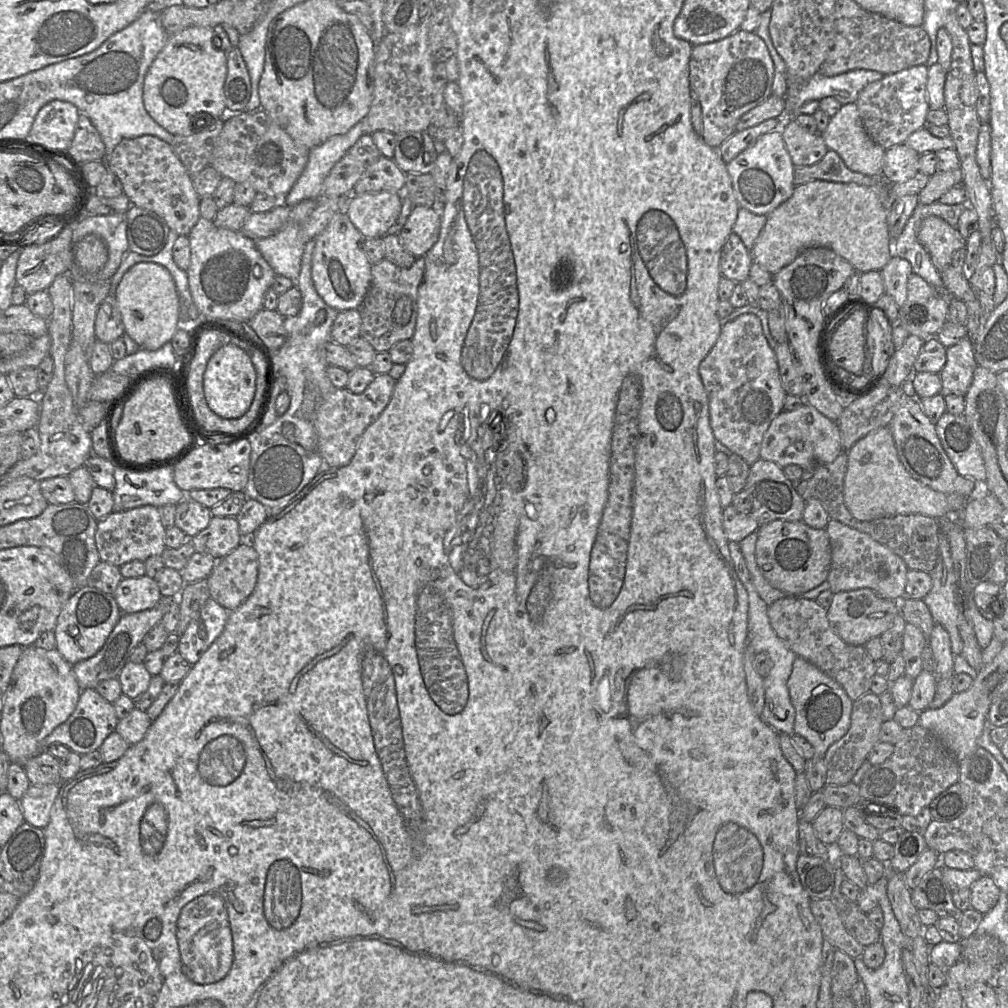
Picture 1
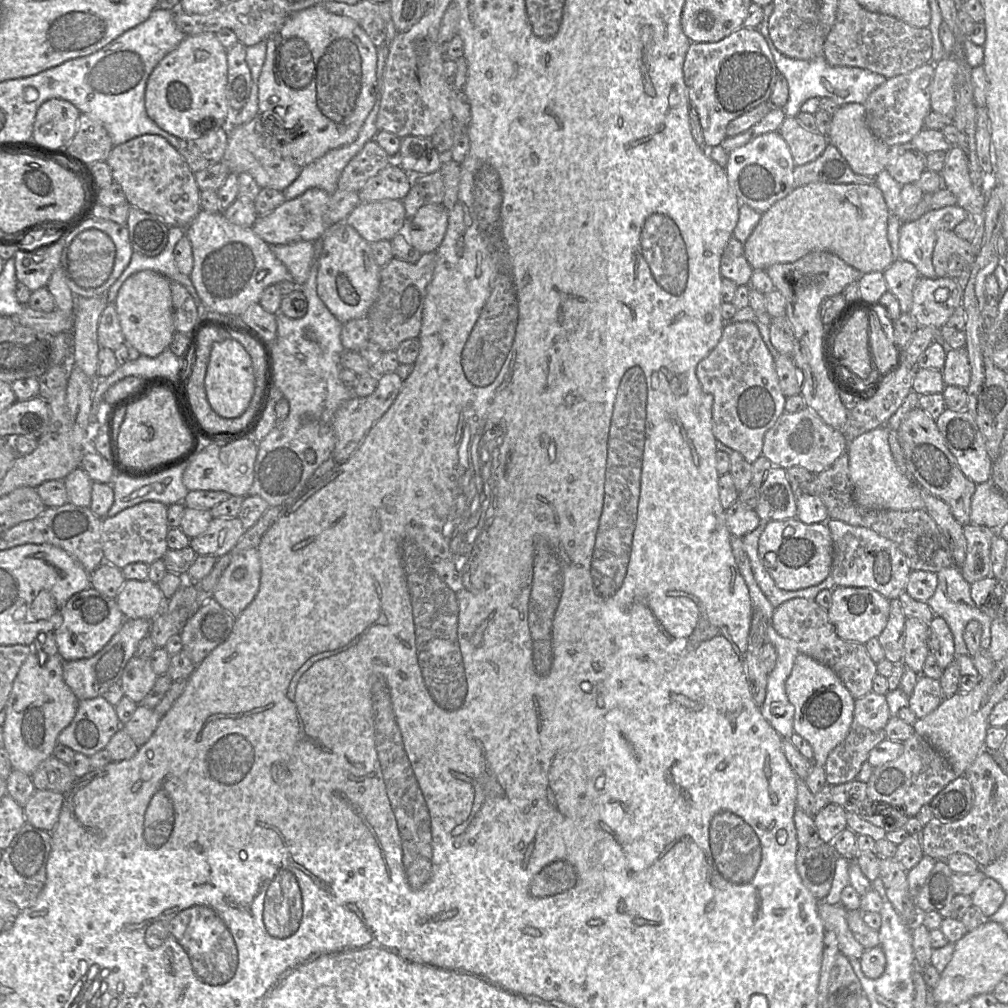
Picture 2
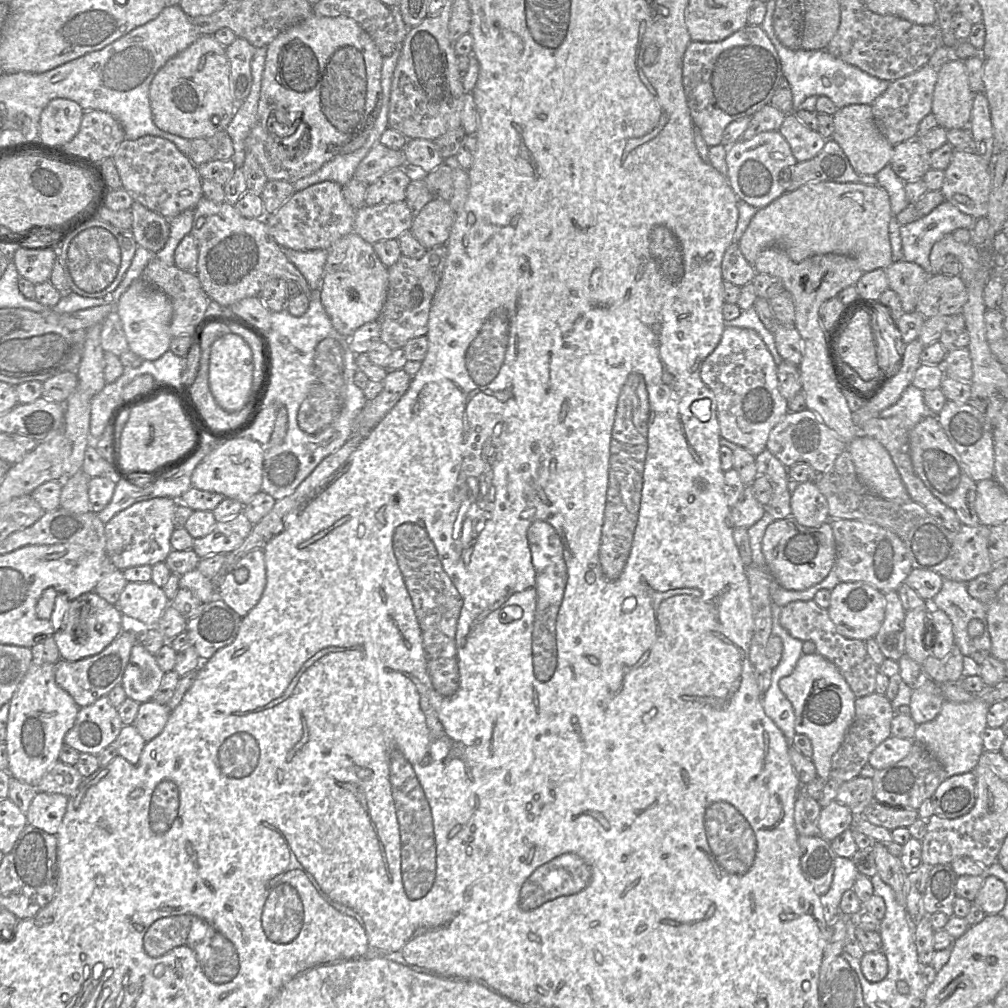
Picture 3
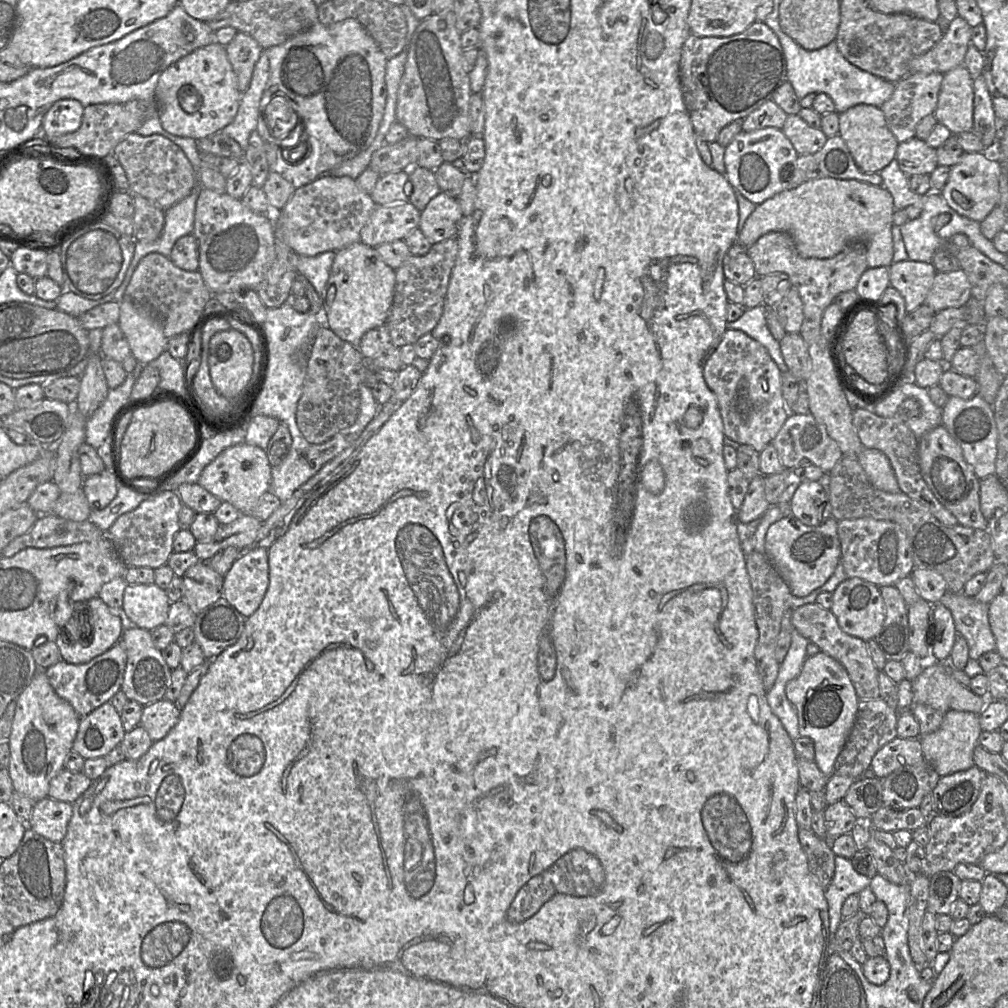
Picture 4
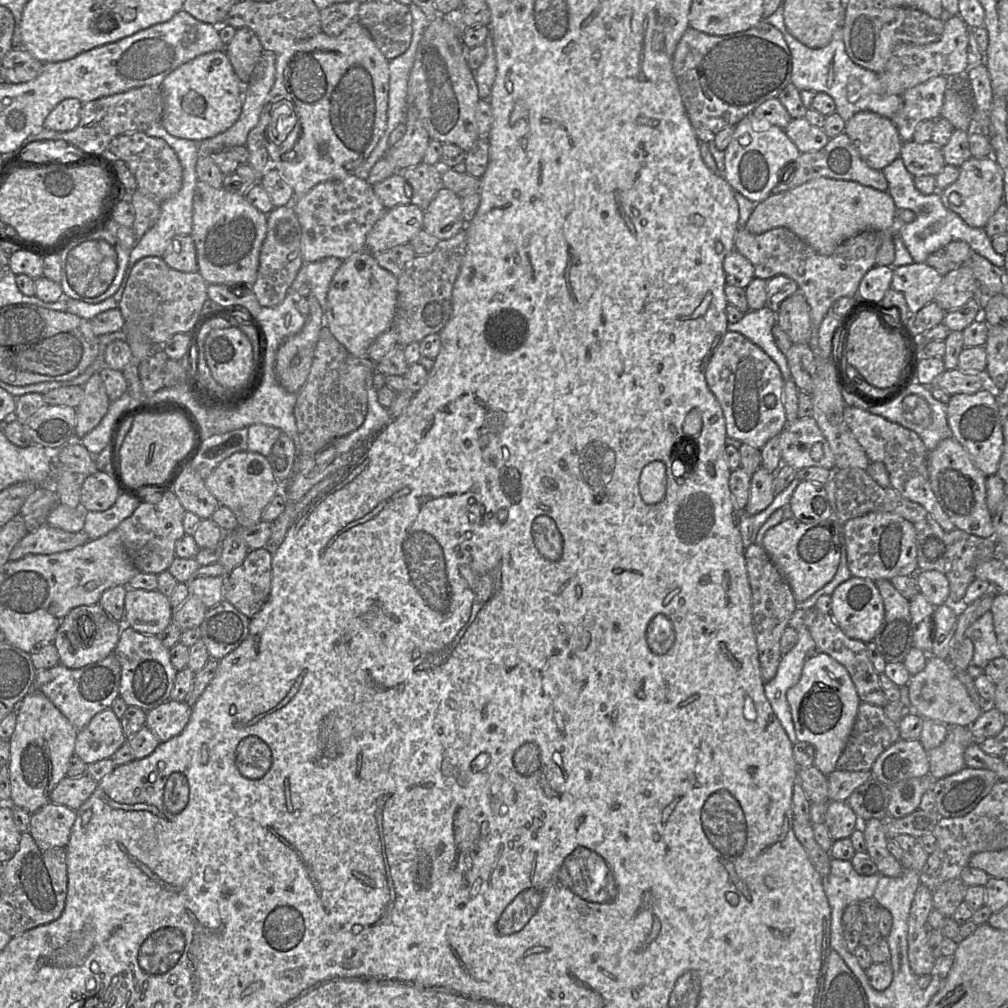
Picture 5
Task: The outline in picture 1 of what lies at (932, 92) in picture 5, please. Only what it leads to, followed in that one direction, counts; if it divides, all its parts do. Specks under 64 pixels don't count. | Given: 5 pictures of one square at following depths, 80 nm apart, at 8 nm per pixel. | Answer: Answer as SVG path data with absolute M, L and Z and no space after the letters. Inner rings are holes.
M926 64L884 75L881 80L866 85L858 94L856 105L868 135L885 150L905 143L906 139L924 127L930 107L927 102L928 69Z

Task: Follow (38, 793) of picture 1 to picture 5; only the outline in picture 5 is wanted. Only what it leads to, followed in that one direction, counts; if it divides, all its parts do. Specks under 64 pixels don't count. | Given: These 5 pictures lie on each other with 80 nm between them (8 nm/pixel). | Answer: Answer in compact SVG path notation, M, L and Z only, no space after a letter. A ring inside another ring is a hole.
M49 802L32 814L29 832L39 848L66 848L76 811L62 804Z

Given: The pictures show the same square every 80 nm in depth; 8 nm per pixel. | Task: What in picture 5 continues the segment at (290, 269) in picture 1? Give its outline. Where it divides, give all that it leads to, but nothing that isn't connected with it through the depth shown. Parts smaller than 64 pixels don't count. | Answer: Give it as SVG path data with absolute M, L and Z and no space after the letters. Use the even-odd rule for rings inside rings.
M329 256L314 262L305 262L305 272L307 276L307 284L311 289L311 294L318 300L324 313L327 306L327 293L332 278L341 266L342 260Z

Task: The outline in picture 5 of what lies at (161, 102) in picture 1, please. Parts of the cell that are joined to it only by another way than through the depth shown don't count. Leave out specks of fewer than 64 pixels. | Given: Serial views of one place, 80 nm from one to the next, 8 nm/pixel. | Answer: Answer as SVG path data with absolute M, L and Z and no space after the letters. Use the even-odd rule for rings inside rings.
M225 50L195 57L163 80L162 125L172 136L201 141L229 129L239 118L244 102L244 84L235 73Z

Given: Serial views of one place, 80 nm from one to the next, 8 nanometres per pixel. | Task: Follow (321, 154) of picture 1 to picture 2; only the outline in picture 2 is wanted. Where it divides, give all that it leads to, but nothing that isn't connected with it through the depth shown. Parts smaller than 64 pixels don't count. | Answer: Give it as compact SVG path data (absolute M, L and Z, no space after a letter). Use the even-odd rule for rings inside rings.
M377 99L355 141L328 151L302 168L299 176L283 191L286 200L294 199L311 188L322 189L329 195L338 190L338 180L343 169L378 133L376 120L379 105L380 100Z

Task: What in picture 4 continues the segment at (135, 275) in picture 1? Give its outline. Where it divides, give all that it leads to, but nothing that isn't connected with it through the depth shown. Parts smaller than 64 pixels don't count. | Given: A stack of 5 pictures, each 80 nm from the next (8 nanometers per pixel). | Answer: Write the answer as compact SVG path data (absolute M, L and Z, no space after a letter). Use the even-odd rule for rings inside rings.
M131 300L120 302L118 325L129 343L131 354L143 364L157 359L167 348L168 339L159 320Z

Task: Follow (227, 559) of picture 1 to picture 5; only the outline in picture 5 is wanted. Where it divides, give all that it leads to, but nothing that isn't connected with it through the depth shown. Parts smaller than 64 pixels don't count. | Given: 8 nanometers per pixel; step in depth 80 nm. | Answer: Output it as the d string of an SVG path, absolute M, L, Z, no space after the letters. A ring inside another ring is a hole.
M272 548L249 549L243 562L228 573L223 597L250 620L268 598L271 577Z

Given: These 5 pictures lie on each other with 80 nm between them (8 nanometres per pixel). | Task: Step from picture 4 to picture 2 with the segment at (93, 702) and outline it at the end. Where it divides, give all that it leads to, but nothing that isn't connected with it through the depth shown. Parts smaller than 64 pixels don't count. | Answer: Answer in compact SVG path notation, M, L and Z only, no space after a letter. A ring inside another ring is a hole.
M126 619L119 631L94 656L81 660L64 661L63 678L78 700L92 699L102 695L108 688L120 683L128 661L135 656L140 641L149 635L151 621L147 619Z

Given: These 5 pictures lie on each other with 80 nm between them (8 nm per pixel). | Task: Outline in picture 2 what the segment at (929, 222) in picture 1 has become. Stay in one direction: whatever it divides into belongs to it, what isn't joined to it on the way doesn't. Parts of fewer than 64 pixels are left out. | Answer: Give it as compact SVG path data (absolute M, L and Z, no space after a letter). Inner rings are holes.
M954 230L938 231L932 253L932 264L937 277L947 275L948 260L952 254L960 255L971 270L977 252L974 251L970 241L958 237Z

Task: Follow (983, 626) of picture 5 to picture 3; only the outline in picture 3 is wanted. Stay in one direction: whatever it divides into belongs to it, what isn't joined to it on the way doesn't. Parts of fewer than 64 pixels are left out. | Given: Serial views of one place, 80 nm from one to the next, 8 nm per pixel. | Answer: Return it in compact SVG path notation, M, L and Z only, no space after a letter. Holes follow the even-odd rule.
M944 579L940 591L929 603L931 609L944 611L951 620L954 645L963 656L970 656L976 650L990 652L987 605L968 594L967 583ZM972 619L980 620L984 626L982 636L974 639L969 636L967 630Z

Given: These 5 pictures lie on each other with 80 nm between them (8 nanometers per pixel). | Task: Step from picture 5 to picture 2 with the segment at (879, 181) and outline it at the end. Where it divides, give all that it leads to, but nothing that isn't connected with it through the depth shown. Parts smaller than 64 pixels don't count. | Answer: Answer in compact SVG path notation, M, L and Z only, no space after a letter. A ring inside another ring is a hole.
M828 143L823 153L815 160L793 170L793 187L801 187L809 183L850 184L864 183L874 185L875 177L855 173L840 151Z

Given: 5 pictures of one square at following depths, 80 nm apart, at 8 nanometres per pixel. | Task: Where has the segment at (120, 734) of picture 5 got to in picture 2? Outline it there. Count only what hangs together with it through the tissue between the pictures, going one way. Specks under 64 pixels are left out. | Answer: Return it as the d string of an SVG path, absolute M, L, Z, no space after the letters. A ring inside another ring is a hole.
M103 696L79 700L76 715L63 729L57 741L90 757L105 749L112 736L121 728L115 707Z

